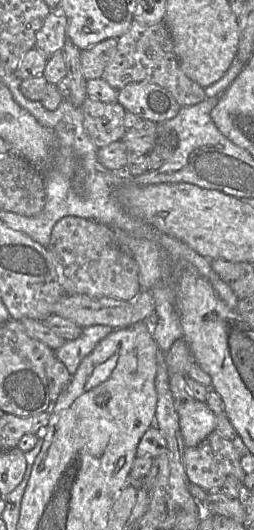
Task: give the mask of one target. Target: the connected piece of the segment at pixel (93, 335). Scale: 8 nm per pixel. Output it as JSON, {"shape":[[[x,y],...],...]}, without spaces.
{"shape":[[[105,325],[85,327],[77,339],[67,340],[63,346],[55,350],[56,358],[66,366],[72,376],[82,360],[112,331],[112,327]]]}

